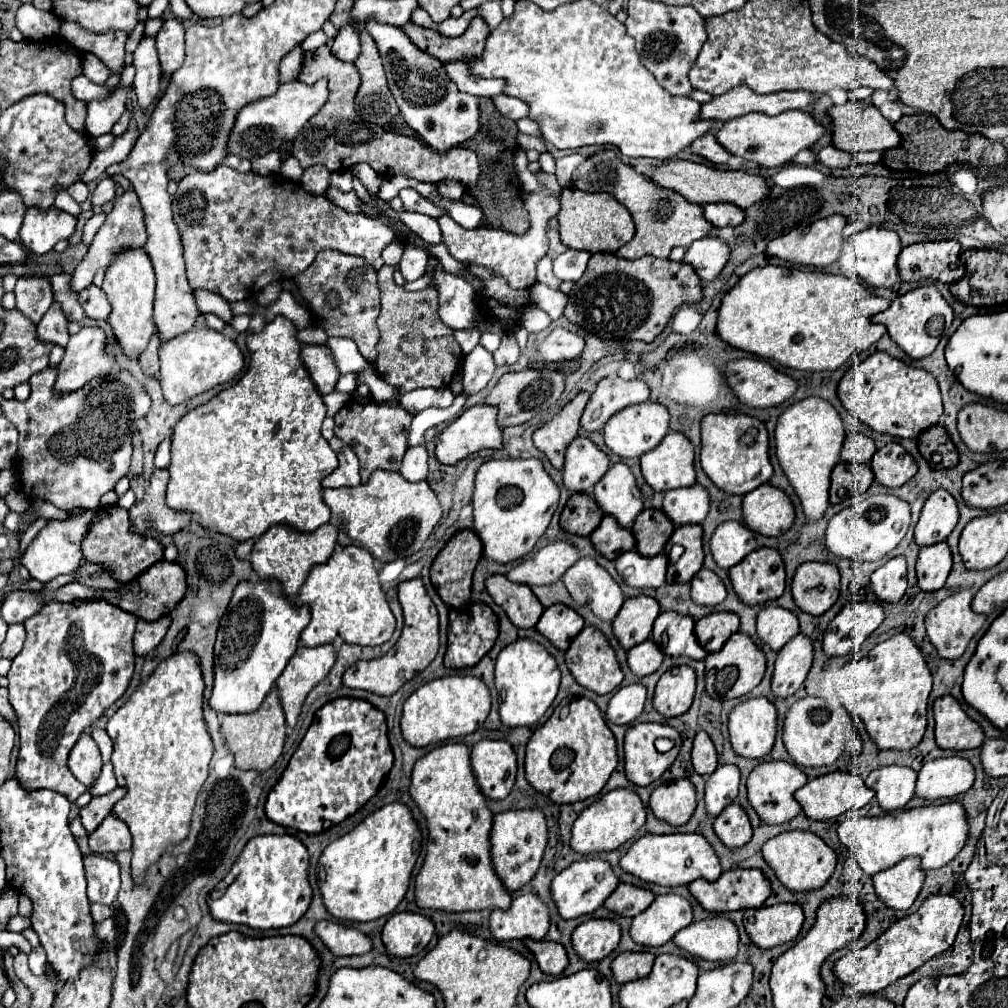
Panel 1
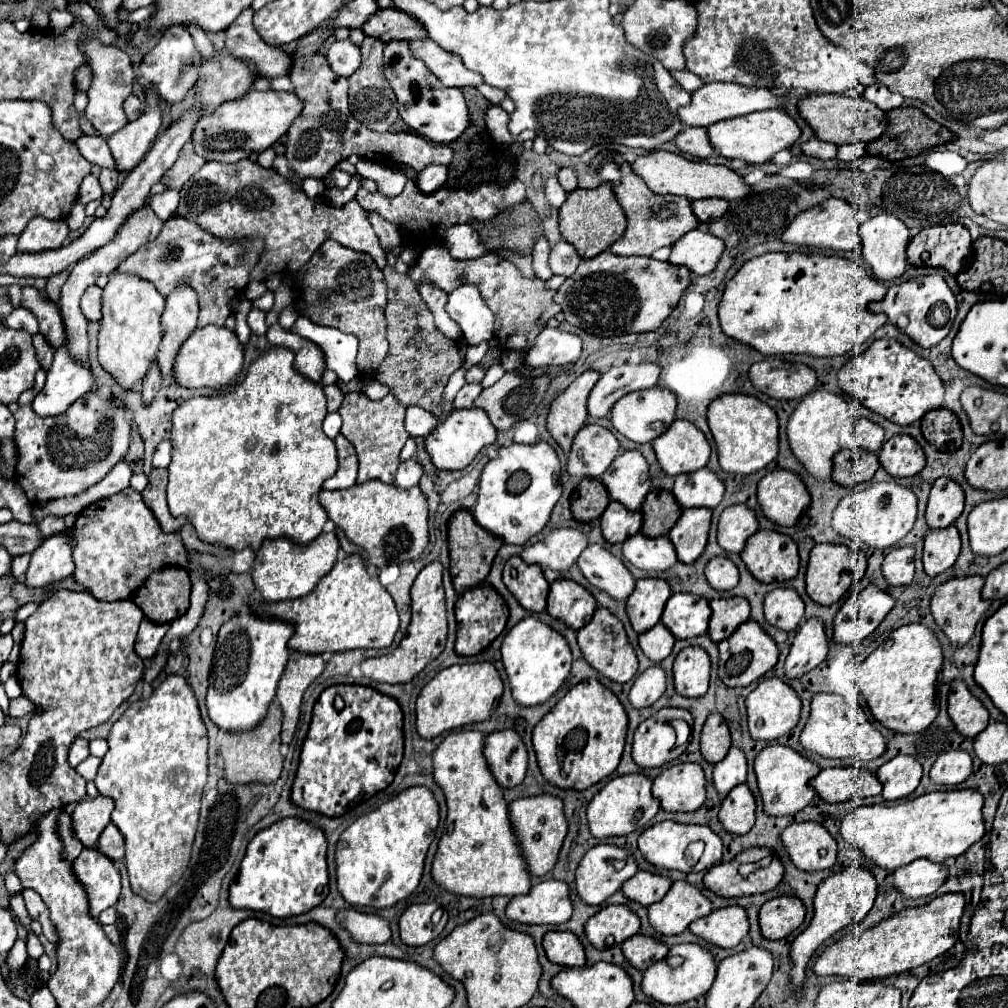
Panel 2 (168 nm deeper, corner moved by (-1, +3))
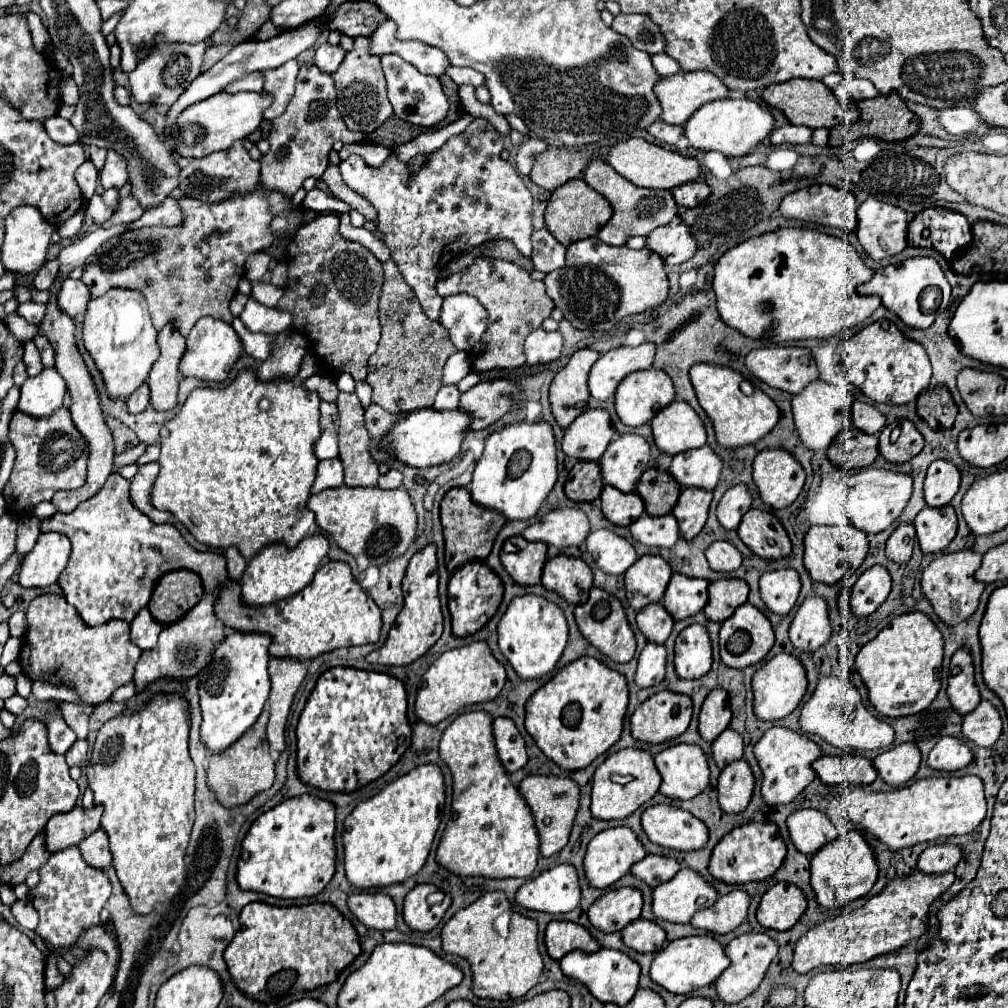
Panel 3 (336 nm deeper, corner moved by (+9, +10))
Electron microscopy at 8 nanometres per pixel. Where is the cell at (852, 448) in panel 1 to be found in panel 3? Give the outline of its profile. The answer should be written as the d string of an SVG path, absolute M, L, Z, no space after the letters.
M853 402L853 424L869 434L879 434L885 426L885 416L867 402Z

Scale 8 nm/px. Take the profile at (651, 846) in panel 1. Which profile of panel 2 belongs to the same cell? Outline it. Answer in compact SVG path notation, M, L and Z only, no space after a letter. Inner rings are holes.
M663 821L663 823L657 823L649 829L645 829L639 837L639 851L651 865L655 865L657 869L671 869L671 871L683 871L683 873L703 871L703 869L709 869L709 867L721 863L721 849L723 849L721 839L707 825L681 825L675 821ZM695 841L705 841L705 853L701 855L701 859L695 865L687 865L683 859L683 853Z

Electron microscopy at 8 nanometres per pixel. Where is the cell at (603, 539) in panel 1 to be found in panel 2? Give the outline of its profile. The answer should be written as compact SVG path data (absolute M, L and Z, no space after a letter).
M611 501L601 515L601 533L607 543L615 545L639 533L641 523L641 511L627 511L623 505Z

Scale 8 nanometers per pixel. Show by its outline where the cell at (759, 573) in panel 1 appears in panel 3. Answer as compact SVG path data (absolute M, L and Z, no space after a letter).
M751 508L739 526L741 540L761 558L777 560L791 552L791 540L775 514Z

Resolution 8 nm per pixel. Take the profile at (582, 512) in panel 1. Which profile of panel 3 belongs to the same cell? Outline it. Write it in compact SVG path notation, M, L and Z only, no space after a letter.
M579 460L565 482L565 494L573 502L593 502L599 498L603 490L603 478L601 478L601 466L599 462L587 462Z

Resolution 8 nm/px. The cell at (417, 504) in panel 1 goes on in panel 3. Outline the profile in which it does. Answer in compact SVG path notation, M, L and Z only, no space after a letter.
M339 486L335 490L313 494L307 508L315 514L319 528L325 530L341 550L355 558L361 572L369 566L383 566L387 560L401 556L415 540L417 516L409 494L403 488L381 490Z

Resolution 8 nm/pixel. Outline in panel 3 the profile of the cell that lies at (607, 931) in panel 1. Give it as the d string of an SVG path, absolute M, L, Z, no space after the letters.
M637 888L609 890L589 908L589 922L603 932L619 932L637 920L643 908L643 894Z

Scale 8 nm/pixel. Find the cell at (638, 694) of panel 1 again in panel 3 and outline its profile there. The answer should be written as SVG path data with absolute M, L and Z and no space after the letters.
M647 642L639 656L639 666L637 666L637 676L635 676L637 686L647 688L647 686L659 684L665 676L665 666L667 666L665 644Z

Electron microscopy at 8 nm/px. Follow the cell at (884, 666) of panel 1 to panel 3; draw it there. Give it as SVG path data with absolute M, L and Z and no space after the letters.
M907 612L897 616L889 626L885 626L871 642L867 642L857 654L857 672L861 674L871 704L883 714L891 718L909 716L925 710L937 696L941 688L941 666L943 666L943 636L931 618L923 612Z

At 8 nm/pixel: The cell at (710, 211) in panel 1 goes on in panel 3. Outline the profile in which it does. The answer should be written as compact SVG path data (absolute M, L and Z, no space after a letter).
M687 182L673 188L673 198L679 206L693 208L709 196L709 186L705 182Z

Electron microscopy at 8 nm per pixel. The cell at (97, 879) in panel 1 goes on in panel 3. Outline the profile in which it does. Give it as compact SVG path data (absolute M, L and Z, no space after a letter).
M77 846L53 854L47 864L39 868L39 876L39 884L35 888L29 888L29 902L39 912L39 926L35 932L43 938L49 950L49 956L45 960L45 986L47 990L57 990L65 982L65 976L57 968L57 950L75 946L83 932L87 932L91 926L101 924L99 912L111 894L111 884L105 872L97 872L85 864Z

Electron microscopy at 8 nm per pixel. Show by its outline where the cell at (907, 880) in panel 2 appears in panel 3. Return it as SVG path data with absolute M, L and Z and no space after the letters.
M935 844L921 852L917 870L923 874L943 874L951 872L961 860L961 846L957 844Z

